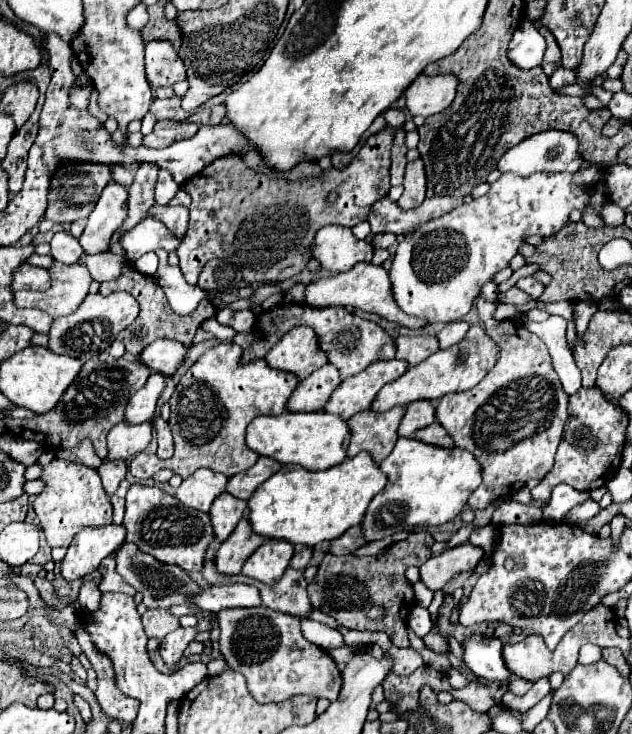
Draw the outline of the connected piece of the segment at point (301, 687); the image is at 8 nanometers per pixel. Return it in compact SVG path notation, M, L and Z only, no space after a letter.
M269 607L253 609L225 609L217 613L219 619L219 649L229 669L247 679L247 689L257 703L279 703L293 695L313 695L335 701L341 691L341 671L333 657L307 641L301 633L301 619L269 611Z

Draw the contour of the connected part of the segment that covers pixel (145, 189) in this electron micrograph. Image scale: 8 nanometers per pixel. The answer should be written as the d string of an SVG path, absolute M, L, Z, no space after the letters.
M143 163L137 169L135 181L129 187L129 215L125 219L125 225L117 231L117 235L121 231L132 229L133 225L137 225L141 219L147 217L147 209L155 203L153 189L155 189L155 181L157 181L157 171L159 171L159 167L155 163Z

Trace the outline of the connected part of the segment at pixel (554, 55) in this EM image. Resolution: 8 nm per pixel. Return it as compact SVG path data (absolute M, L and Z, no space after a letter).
M545 25L539 27L539 31L543 33L543 37L547 39L547 51L543 57L543 63L551 63L551 61L559 61L561 59L561 49L557 49L557 41L553 39L553 35L549 33L549 29Z

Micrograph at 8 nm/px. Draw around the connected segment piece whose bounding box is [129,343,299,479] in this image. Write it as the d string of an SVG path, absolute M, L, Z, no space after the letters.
M219 343L213 349L205 351L199 361L179 379L169 405L171 405L171 419L169 419L169 427L173 433L173 441L175 441L175 455L173 459L167 461L157 461L157 457L141 457L137 455L131 463L129 463L129 471L133 477L137 479L149 479L153 477L153 473L157 473L159 469L173 469L177 475L181 475L183 479L187 479L193 471L207 467L225 475L237 475L249 467L255 465L255 461L259 459L255 451L249 451L249 447L245 447L245 427L257 417L257 415L277 415L283 413L287 407L287 399L291 397L291 393L295 391L299 379L297 375L289 375L289 371L277 371L271 369L265 359L255 359L249 363L241 363L241 355L243 349L237 343Z

